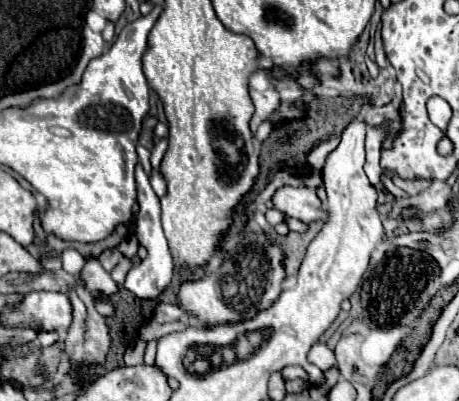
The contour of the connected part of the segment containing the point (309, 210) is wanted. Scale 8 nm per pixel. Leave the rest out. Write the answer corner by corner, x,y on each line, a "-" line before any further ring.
283,186
283,188
275,190
271,200
277,210
281,210
287,216
297,218
301,222
325,220
325,208
323,208
321,200
317,198
315,190
311,190
311,188

